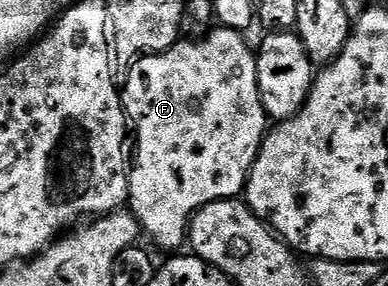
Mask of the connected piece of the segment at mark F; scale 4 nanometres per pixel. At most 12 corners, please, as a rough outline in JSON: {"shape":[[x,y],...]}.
{"shape":[[217,26],[122,83],[128,203],[164,251],[235,199],[270,127]]}

